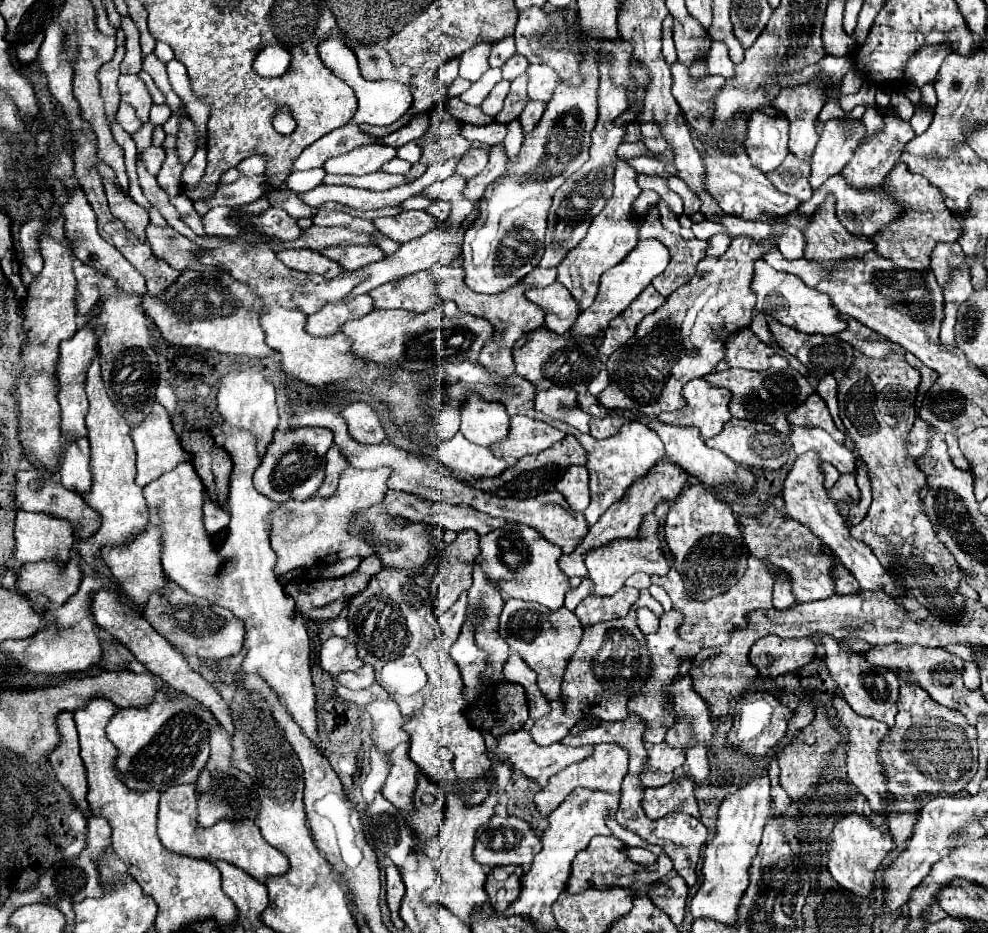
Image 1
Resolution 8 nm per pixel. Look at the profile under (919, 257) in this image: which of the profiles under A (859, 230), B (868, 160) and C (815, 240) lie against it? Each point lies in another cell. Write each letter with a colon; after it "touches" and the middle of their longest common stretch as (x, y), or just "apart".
A: touches (897, 214)
B: touches (890, 171)
C: touches (873, 244)

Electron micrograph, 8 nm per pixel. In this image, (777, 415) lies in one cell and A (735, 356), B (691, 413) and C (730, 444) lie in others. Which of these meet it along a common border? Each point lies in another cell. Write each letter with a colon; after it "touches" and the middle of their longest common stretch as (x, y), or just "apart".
A: touches (752, 369)
B: touches (721, 388)
C: touches (762, 422)

